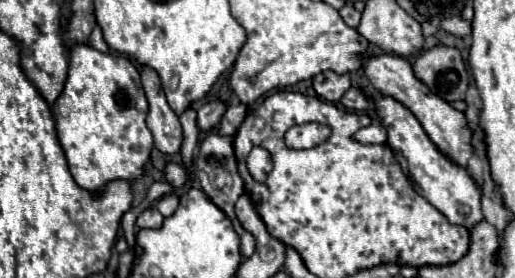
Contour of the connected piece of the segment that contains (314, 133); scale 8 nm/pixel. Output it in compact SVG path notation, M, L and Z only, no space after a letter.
M309 123L309 125L301 125L297 129L297 137L295 137L295 143L297 143L297 149L311 149L315 145L319 145L323 139L329 137L331 133L331 127L325 127L327 133L323 131L321 125L315 125L315 123Z

